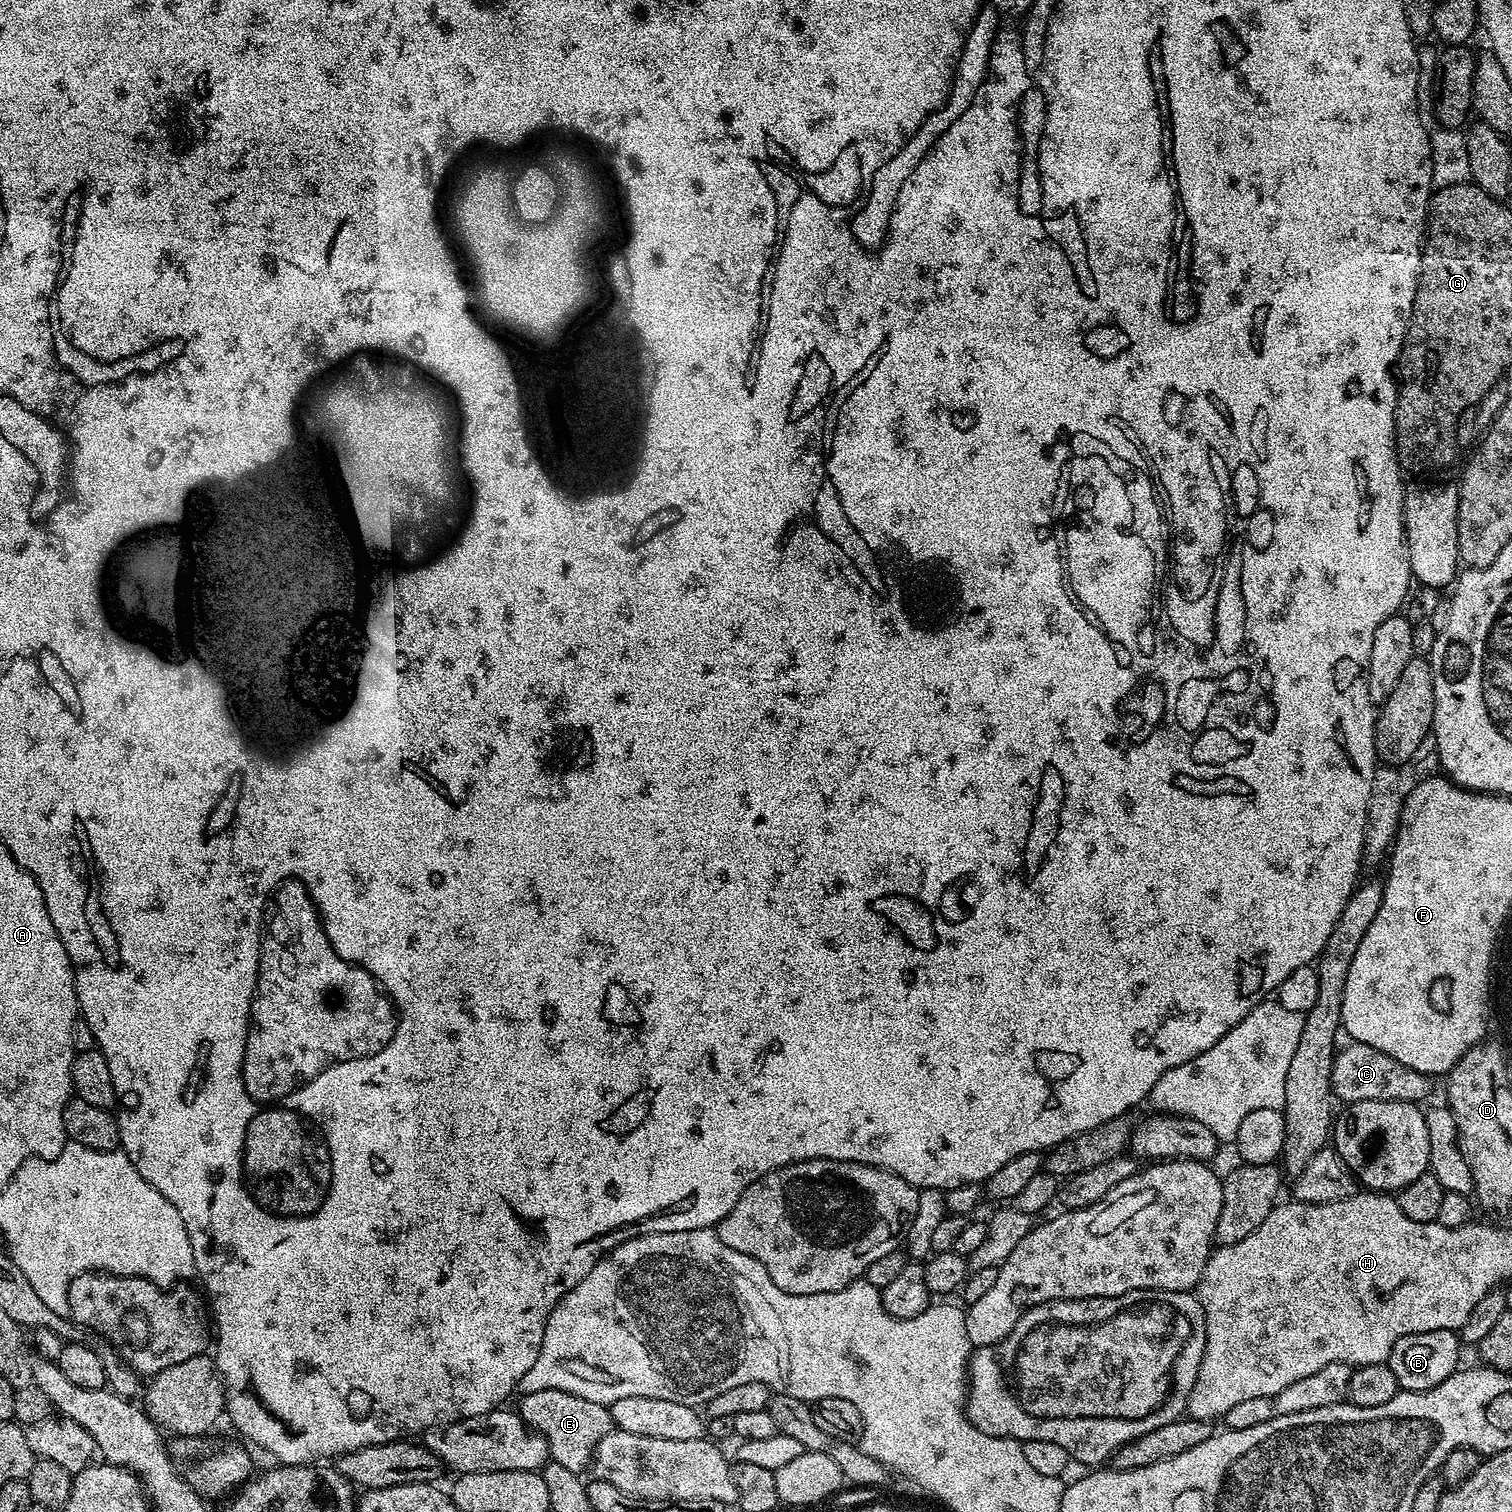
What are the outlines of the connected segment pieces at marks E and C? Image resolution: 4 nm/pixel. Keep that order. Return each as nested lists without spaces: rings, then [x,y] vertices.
[[[534,1390],[519,1397],[518,1414],[532,1431],[548,1443],[551,1463],[566,1466],[566,1470],[583,1473],[592,1463],[598,1442],[613,1431],[612,1413],[598,1402],[566,1394],[562,1390]]]
[[[1348,1042],[1337,1051],[1332,1059],[1332,1094],[1337,1101],[1344,1100],[1345,1105],[1367,1100],[1397,1100],[1419,1105],[1432,1092],[1433,1081],[1410,1066],[1402,1066],[1390,1054],[1374,1050],[1369,1044]]]

